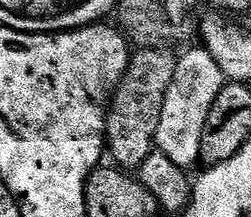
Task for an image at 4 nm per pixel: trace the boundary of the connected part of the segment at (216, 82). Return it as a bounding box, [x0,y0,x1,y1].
[155,47,226,167]

